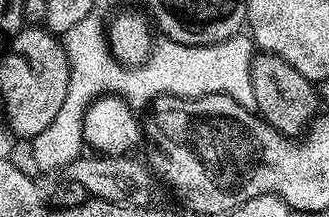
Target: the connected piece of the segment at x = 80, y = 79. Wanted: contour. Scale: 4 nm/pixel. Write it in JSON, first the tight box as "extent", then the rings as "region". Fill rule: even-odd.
{"extent":[31,16,255,174],"region":[[[97,16],[79,20],[75,28],[64,34],[63,41],[71,68],[67,100],[63,100],[63,108],[59,108],[55,120],[31,140],[33,162],[45,174],[52,170],[64,171],[75,159],[82,157],[84,116],[101,95],[118,95],[129,106],[140,108],[148,107],[162,96],[202,98],[205,94],[226,94],[243,104],[243,108],[253,110],[255,107],[255,88],[251,86],[255,43],[248,33],[238,32],[232,38],[210,46],[188,46],[161,40],[141,65],[130,67],[121,65],[109,53],[107,26]]]}

